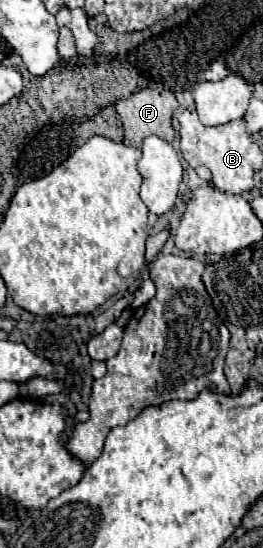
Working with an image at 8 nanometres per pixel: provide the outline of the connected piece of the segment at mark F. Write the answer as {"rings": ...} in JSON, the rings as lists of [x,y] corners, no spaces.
{"rings":[[[140,89],[138,93],[118,101],[114,107],[124,125],[124,145],[142,147],[142,141],[148,135],[158,135],[164,141],[174,139],[170,119],[178,101],[170,91]]]}

